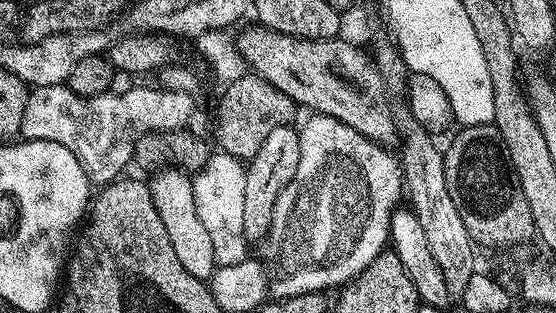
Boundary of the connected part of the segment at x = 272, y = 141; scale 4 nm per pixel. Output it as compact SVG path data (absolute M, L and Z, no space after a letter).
M287 125L272 129L268 137L256 149L256 157L246 164L246 180L244 181L244 233L247 240L265 240L270 233L272 213L276 213L276 197L284 193L288 181L296 177L296 165L300 165L300 137L293 126Z

